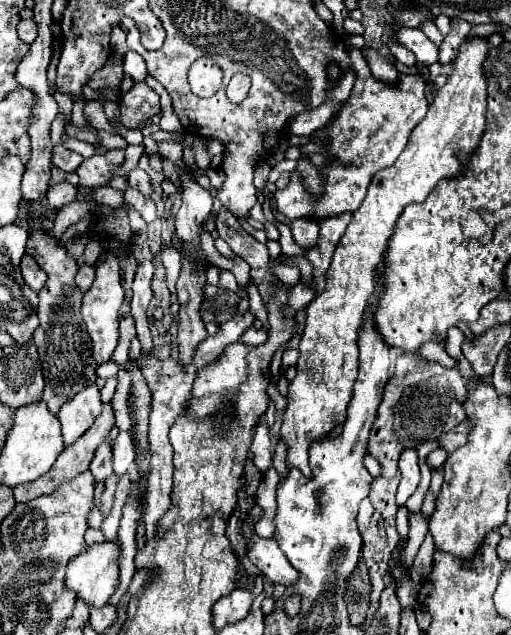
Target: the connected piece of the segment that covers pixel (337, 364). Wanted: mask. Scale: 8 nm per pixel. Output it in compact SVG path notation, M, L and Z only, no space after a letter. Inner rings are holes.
M473 38L465 40L459 48L459 54L451 62L453 72L447 78L447 84L439 90L435 90L433 104L429 106L429 112L425 120L411 132L407 148L401 152L401 156L395 160L391 168L379 170L367 190L367 196L363 204L353 212L353 218L341 236L331 266L325 272L325 290L321 296L317 296L307 308L307 322L299 344L299 362L297 362L297 376L293 382L289 382L289 394L287 394L287 408L283 414L283 426L281 426L281 438L289 446L287 466L299 468L307 478L311 476L309 462L307 462L307 448L313 440L323 438L337 422L345 420L345 410L353 394L353 382L357 380L357 356L359 356L359 328L363 322L363 312L369 304L369 298L375 294L375 270L383 258L383 252L387 248L387 242L393 234L395 222L403 208L411 202L423 202L429 192L437 186L443 178L455 178L463 174L465 162L469 162L469 156L473 150L477 150L481 136L485 132L485 110L487 110L487 86L485 86L485 74L483 74L483 62L491 50L491 44L487 38Z

